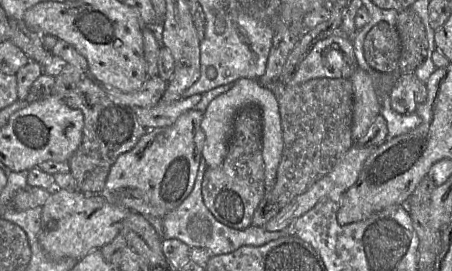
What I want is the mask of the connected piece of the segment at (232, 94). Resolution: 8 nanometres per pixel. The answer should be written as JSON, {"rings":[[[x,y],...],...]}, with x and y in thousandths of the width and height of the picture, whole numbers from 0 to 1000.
{"rings":[[[531,288],[515,306],[504,336],[487,347],[462,380],[445,446],[445,476],[454,498],[447,583],[458,616],[480,616],[493,598],[513,506],[518,439],[535,399],[551,387],[571,391],[580,421],[580,576],[591,712],[602,701],[611,675],[613,627],[628,542],[626,483],[613,362],[600,332],[577,314],[569,292]]]}

